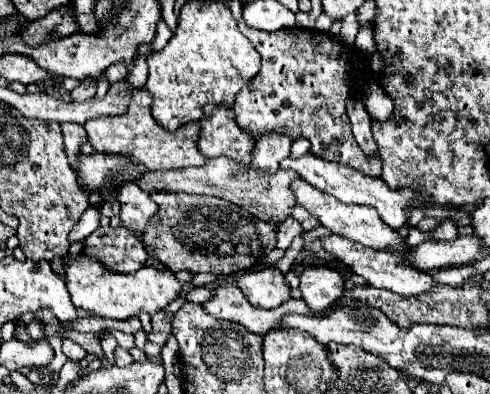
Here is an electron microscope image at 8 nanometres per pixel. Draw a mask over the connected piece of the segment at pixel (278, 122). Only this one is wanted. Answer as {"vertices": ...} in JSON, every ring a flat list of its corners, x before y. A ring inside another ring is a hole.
{"vertices":[[241,19,239,31,261,55,261,71,245,85,233,103,239,127,255,139,275,131,293,139,303,137,311,143,311,153,327,161,349,165,369,177,381,177,381,159,369,159,361,151,345,113,345,99,353,95,359,85,361,59,357,51,343,47,327,33,301,27,267,33,249,27]]}

